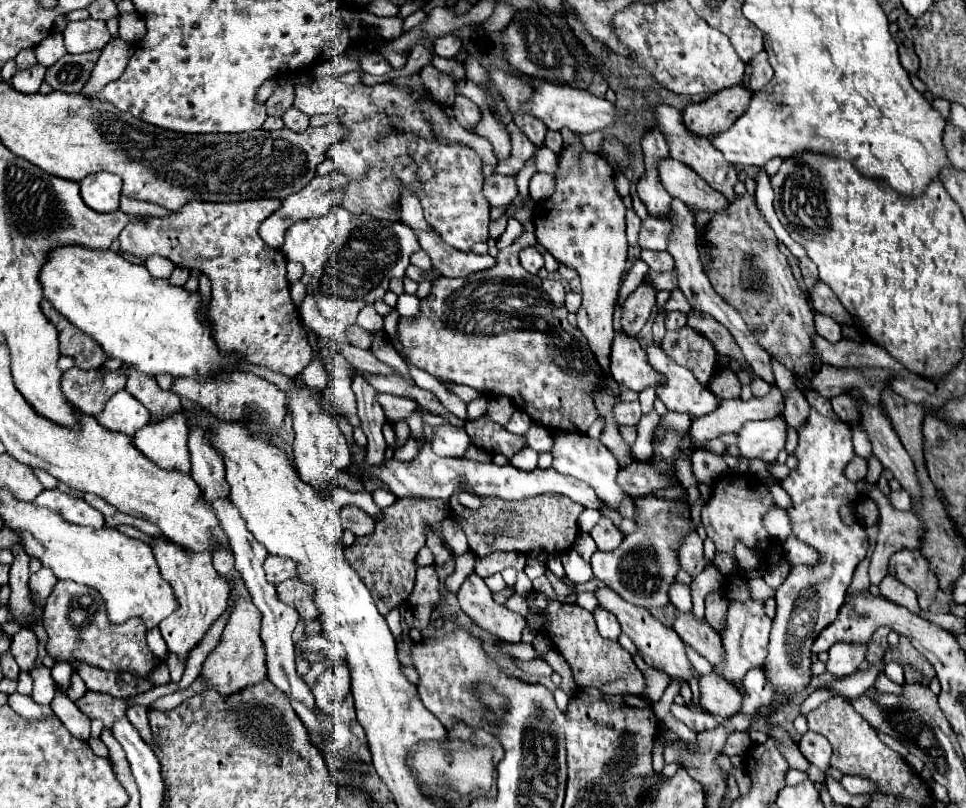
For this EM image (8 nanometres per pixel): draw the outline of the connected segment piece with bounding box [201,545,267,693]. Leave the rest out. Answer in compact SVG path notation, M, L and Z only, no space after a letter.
M219 545L215 549L217 551L213 555L213 565L215 565L215 569L217 569L217 573L221 577L231 581L233 611L231 611L229 621L227 621L227 625L223 629L219 645L205 659L201 675L207 677L209 689L215 689L215 691L221 691L221 693L233 693L233 691L239 691L239 689L243 689L247 685L255 685L255 683L259 683L259 681L263 681L267 677L263 643L261 643L261 637L259 637L259 633L261 633L261 611L251 601L249 591L247 591L239 571L235 569L235 557L233 557L231 547Z

